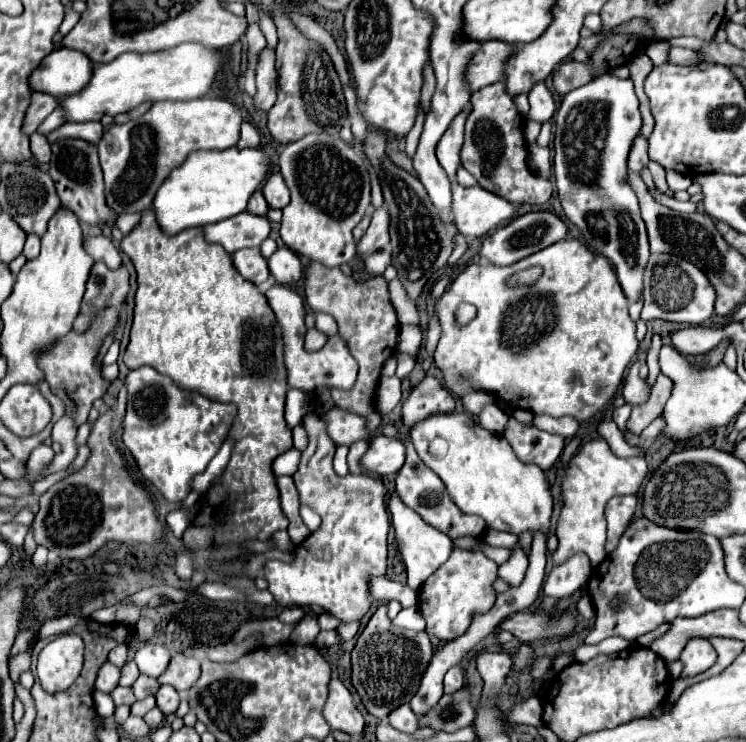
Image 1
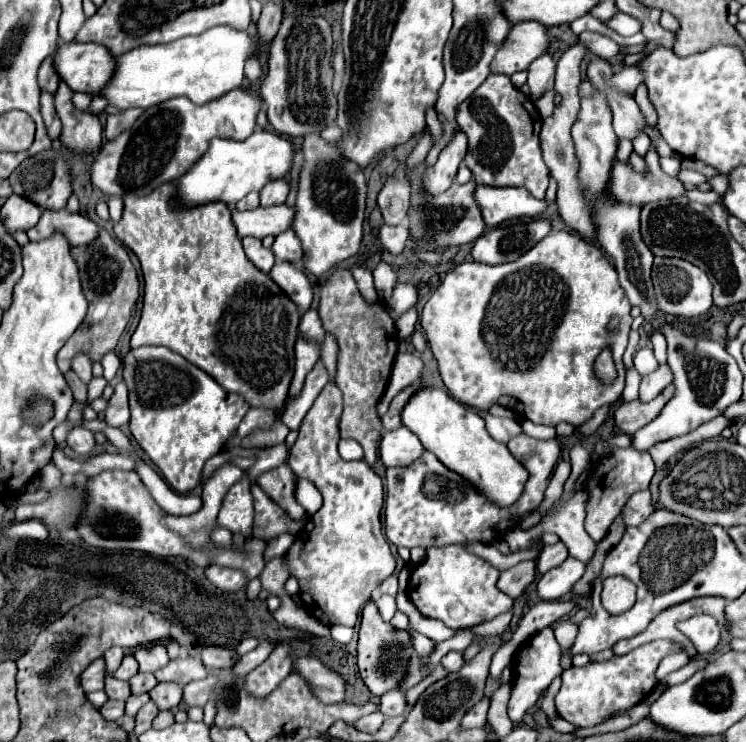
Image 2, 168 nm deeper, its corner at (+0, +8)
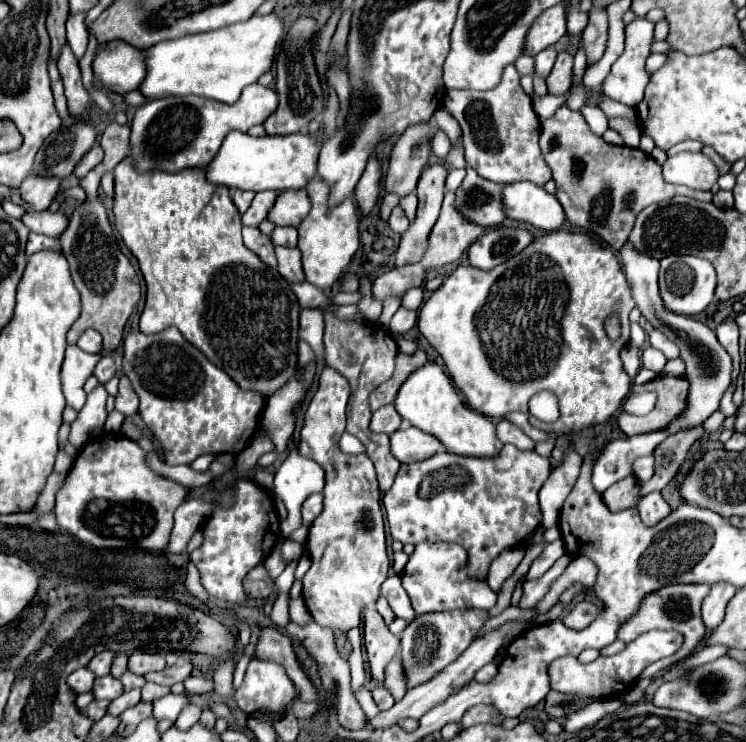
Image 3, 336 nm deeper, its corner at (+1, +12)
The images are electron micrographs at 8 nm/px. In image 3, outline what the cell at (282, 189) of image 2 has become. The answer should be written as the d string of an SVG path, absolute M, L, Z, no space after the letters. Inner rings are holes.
M264 190L264 192L258 192L256 198L252 200L250 208L248 208L246 214L242 216L242 224L246 224L246 226L258 226L258 224L266 218L266 214L268 214L268 210L272 208L276 196L278 196L276 190Z

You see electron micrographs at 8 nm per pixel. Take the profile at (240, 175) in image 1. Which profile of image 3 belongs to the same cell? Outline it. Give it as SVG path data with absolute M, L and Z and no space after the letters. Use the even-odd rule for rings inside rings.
M232 130L216 158L204 168L206 180L212 184L224 184L238 190L298 190L316 176L318 160L318 142L310 134L288 134L288 136L250 136L238 130Z

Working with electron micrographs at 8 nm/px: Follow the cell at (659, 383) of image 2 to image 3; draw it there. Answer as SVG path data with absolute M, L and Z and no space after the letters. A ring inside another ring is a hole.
M676 358L676 360L670 360L658 376L682 376L682 374L684 374L684 362Z

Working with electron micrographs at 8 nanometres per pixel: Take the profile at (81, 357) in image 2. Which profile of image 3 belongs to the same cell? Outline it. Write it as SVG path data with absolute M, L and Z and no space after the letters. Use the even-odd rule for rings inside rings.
M86 330L78 338L78 348L84 352L102 352L102 336L96 330Z

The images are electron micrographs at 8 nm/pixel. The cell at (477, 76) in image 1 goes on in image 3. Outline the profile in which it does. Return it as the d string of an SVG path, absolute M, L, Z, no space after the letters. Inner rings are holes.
M556 4L548 10L544 10L536 22L530 26L524 42L524 54L536 56L540 50L556 44L566 32L566 14L564 6Z

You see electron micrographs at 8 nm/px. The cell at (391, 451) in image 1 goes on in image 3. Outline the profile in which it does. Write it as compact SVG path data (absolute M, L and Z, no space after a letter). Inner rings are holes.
M414 426L404 428L404 430L400 428L398 432L394 432L390 436L390 452L402 464L420 462L420 460L436 454L436 450L442 450L442 444L434 436L422 432Z

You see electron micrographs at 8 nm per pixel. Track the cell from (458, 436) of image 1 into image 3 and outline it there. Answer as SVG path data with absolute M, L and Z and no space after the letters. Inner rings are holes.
M428 362L420 370L412 372L410 378L402 384L394 400L394 406L396 412L412 426L438 438L444 450L450 454L470 456L470 458L494 458L502 448L502 444L496 440L494 434L494 422L474 412L458 398L448 374L438 364Z

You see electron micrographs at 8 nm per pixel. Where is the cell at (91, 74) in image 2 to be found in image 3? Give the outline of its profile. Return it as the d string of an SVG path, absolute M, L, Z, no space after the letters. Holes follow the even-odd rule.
M122 40L106 42L96 48L92 72L108 92L124 94L136 90L144 80L144 54Z

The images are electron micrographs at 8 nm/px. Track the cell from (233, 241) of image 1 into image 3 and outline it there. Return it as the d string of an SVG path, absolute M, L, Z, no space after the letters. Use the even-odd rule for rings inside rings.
M284 190L278 194L276 204L268 212L266 220L276 226L298 226L310 212L310 200L304 190Z

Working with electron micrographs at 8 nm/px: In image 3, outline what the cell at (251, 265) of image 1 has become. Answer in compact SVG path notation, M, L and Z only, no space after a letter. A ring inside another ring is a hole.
M244 226L242 228L242 236L244 236L244 246L248 250L252 250L264 264L268 264L270 268L276 268L276 256L274 256L274 246L270 242L270 238L266 234L262 234L258 228L252 226Z

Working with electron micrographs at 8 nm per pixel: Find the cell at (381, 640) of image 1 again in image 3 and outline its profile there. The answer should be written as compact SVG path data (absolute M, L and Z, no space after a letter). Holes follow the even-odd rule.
M374 606L364 610L364 646L368 652L370 674L384 682L384 668L400 650L400 636L394 636Z

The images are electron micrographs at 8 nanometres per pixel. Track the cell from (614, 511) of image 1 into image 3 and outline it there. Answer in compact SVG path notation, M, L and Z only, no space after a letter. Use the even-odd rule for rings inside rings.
M650 492L646 496L640 498L638 502L638 512L640 512L640 518L646 526L652 526L652 524L658 524L664 516L668 516L670 512L670 506L666 504L666 500L662 498L660 492Z

